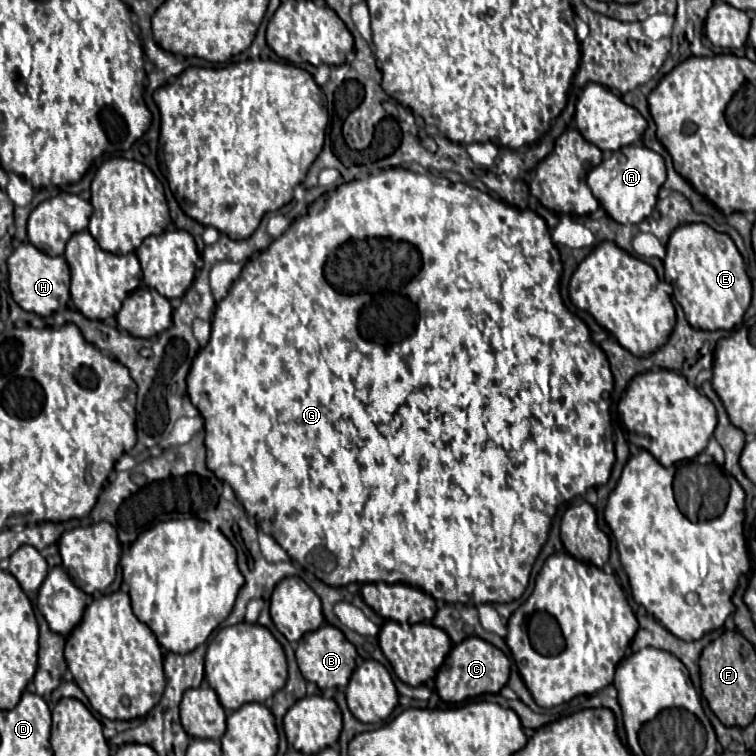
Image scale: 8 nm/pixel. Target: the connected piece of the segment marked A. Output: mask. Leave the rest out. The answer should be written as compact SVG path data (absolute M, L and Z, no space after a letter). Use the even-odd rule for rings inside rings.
M640 143L610 153L606 159L602 159L600 165L592 167L586 177L586 183L594 197L600 201L606 213L618 223L644 221L658 201L658 189L662 187L664 181L666 181L664 157Z

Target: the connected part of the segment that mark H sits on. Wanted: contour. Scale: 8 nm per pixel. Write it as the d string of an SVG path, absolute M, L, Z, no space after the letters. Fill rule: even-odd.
M20 243L14 253L7 259L8 275L10 275L10 291L14 301L24 309L32 311L40 317L48 317L60 307L64 307L70 299L70 269L64 257L50 257L38 251L32 243Z

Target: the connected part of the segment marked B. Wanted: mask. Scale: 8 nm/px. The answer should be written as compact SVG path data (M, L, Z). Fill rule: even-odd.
M322 625L316 631L310 631L304 635L304 639L298 641L296 647L296 661L298 667L304 675L306 681L316 683L320 689L332 689L332 687L346 687L348 679L354 671L354 659L356 659L356 649L354 645L344 637L344 633L332 625Z

